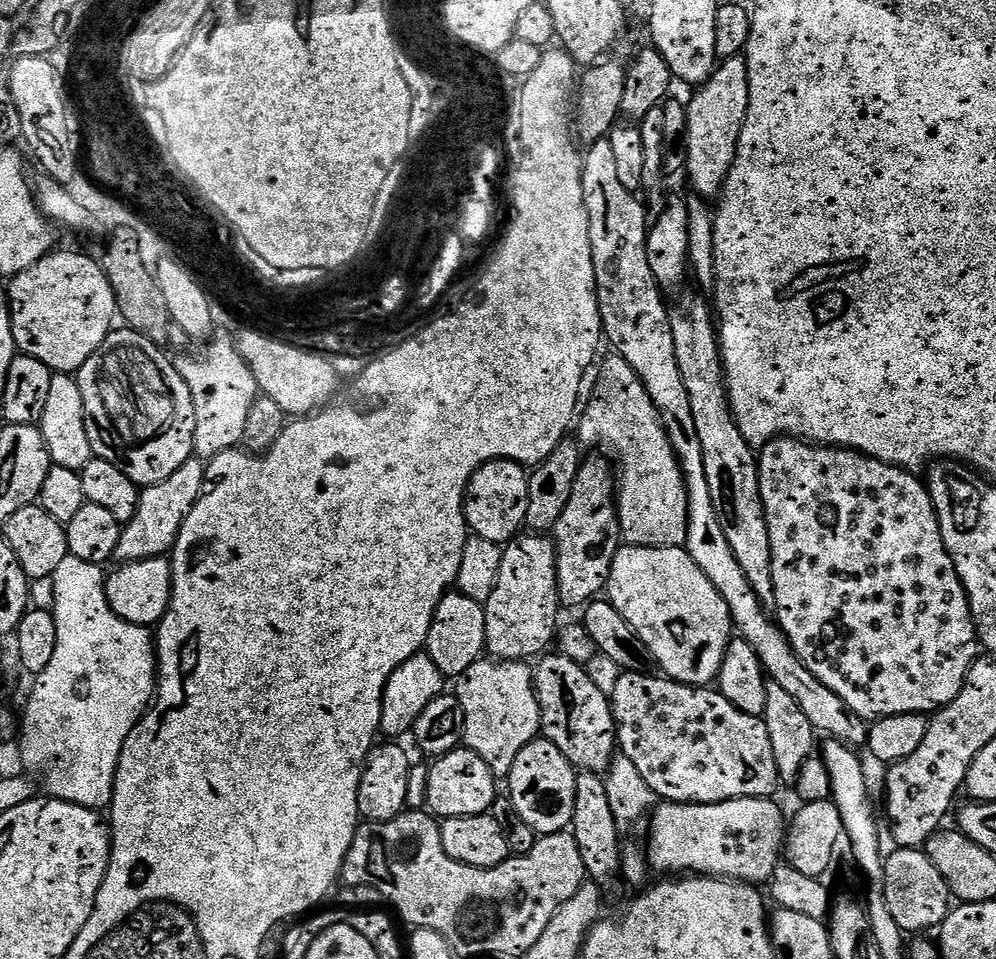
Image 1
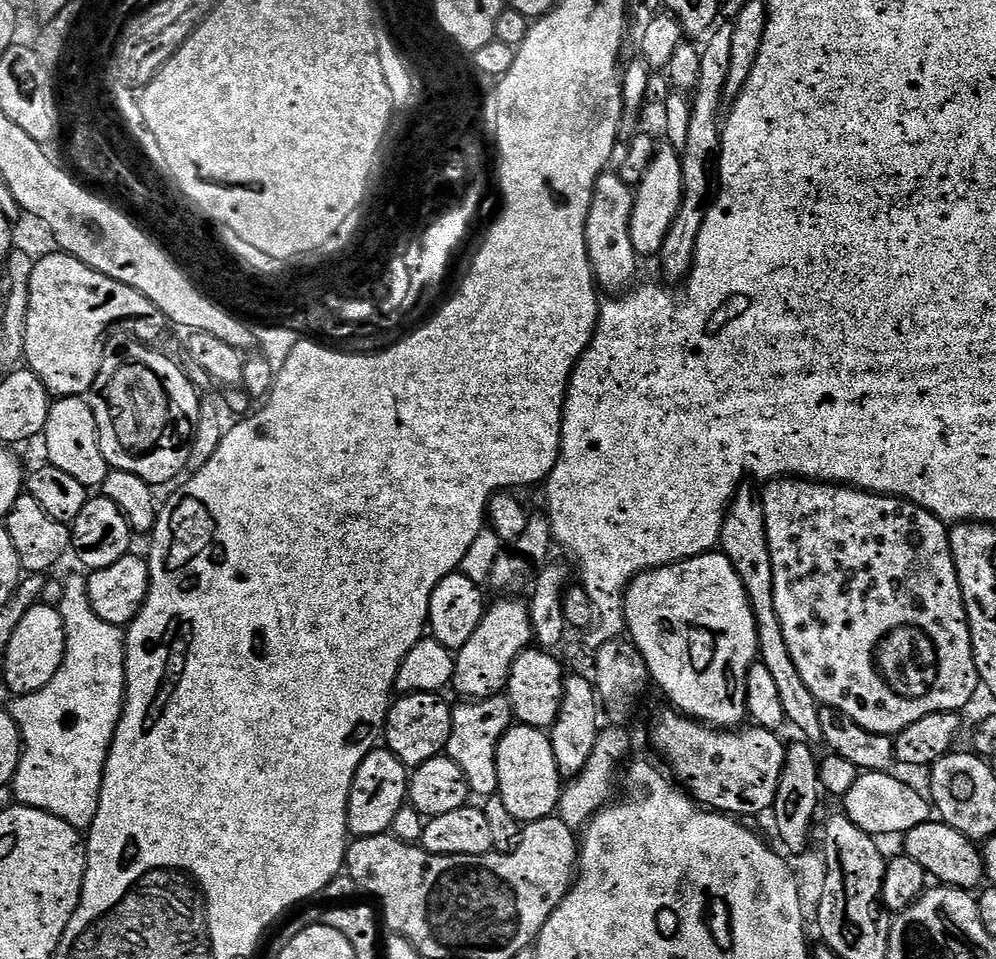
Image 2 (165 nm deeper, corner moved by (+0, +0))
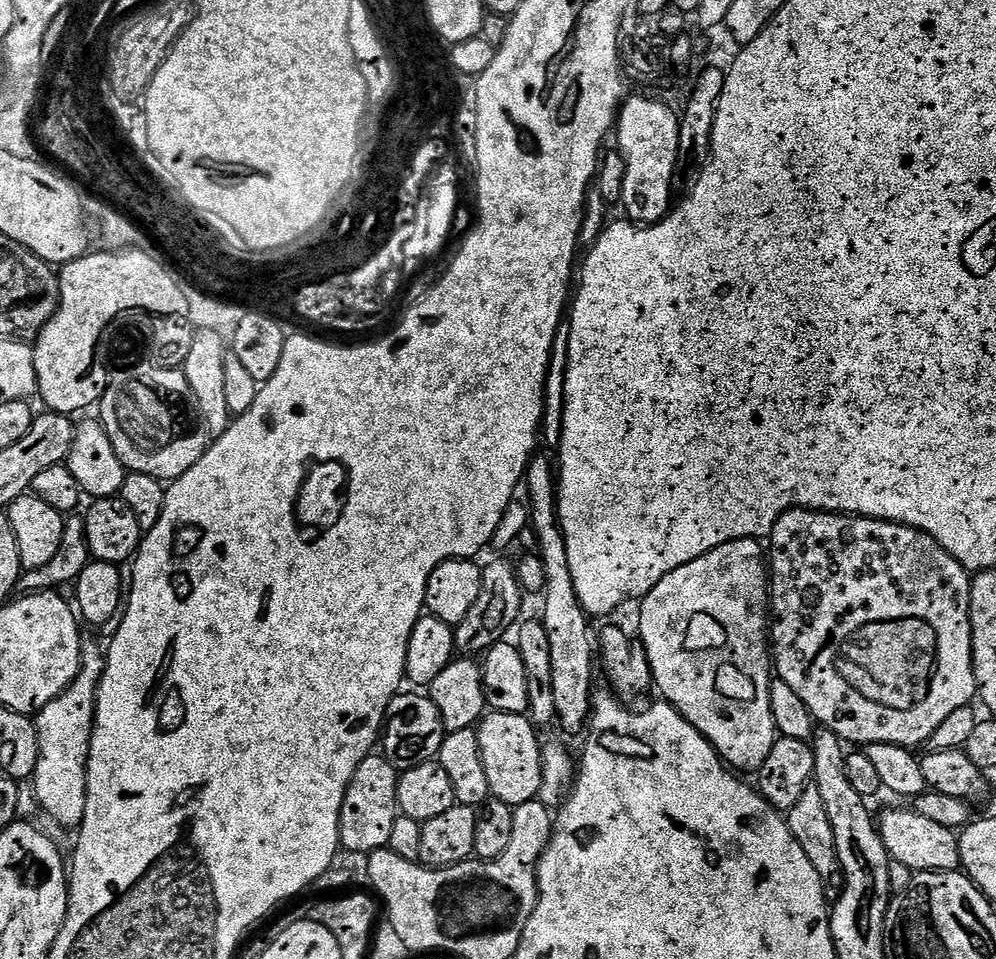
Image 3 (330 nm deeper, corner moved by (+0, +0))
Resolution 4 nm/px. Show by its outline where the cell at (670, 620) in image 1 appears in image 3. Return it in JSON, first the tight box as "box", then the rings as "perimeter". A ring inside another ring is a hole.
{"box":[638,539,778,774],"perimeter":[[[759,539],[726,542],[710,550],[710,554],[702,554],[702,558],[694,558],[694,562],[686,562],[686,566],[678,566],[678,570],[666,574],[666,578],[662,578],[662,582],[658,582],[658,586],[654,586],[654,590],[650,590],[650,594],[646,594],[638,604],[640,608],[638,637],[644,644],[649,658],[655,691],[660,691],[664,695],[661,697],[667,703],[673,704],[682,714],[682,718],[686,718],[686,722],[690,722],[694,730],[698,730],[714,745],[721,760],[740,774],[759,773],[766,758],[770,758],[770,750],[778,739],[774,714],[770,710],[770,686],[774,679],[774,664],[770,659],[770,568],[766,563],[765,545],[763,548],[760,544],[763,543]]]}

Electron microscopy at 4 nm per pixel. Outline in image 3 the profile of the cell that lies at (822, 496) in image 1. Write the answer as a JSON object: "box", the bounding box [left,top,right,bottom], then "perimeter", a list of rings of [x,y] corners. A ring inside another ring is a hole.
{"box":[770,508,977,750],"perimeter":[[[791,508],[790,511],[784,512],[782,518],[778,518],[778,522],[772,527],[770,543],[772,543],[772,548],[770,544],[770,616],[772,619],[770,624],[770,648],[774,653],[774,672],[779,679],[786,682],[786,686],[790,686],[790,690],[794,690],[794,694],[798,694],[798,698],[802,698],[802,702],[806,702],[813,721],[817,725],[829,728],[838,739],[848,746],[893,743],[894,746],[916,750],[919,744],[920,747],[927,745],[930,734],[934,734],[934,730],[938,730],[938,726],[942,726],[942,722],[946,722],[946,718],[950,718],[950,714],[954,714],[954,710],[967,708],[973,703],[972,699],[974,701],[977,699],[976,671],[972,665],[972,607],[970,606],[972,582],[970,574],[947,550],[938,546],[938,542],[934,542],[934,538],[930,538],[930,534],[905,524],[895,524],[889,520],[875,520],[869,516],[846,516],[843,512],[811,512],[808,508]],[[886,616],[924,616],[926,620],[930,620],[934,624],[934,628],[938,632],[940,654],[942,654],[940,664],[944,664],[944,666],[938,668],[936,686],[934,686],[934,692],[930,696],[930,702],[924,704],[918,712],[908,712],[908,714],[884,712],[882,708],[876,708],[874,704],[862,702],[862,698],[858,698],[836,674],[832,674],[834,646],[850,630],[854,630],[862,622],[874,620],[874,618],[886,618]]]}

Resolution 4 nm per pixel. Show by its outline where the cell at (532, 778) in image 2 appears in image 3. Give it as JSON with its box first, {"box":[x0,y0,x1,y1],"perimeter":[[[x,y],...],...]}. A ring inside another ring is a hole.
{"box":[476,711,543,806],"perimeter":[[[489,711],[476,728],[476,737],[480,747],[482,766],[486,766],[486,782],[490,782],[490,793],[495,799],[513,806],[537,799],[539,787],[542,786],[543,758],[541,756],[542,740],[536,737],[537,725],[527,715],[506,714]]]}

